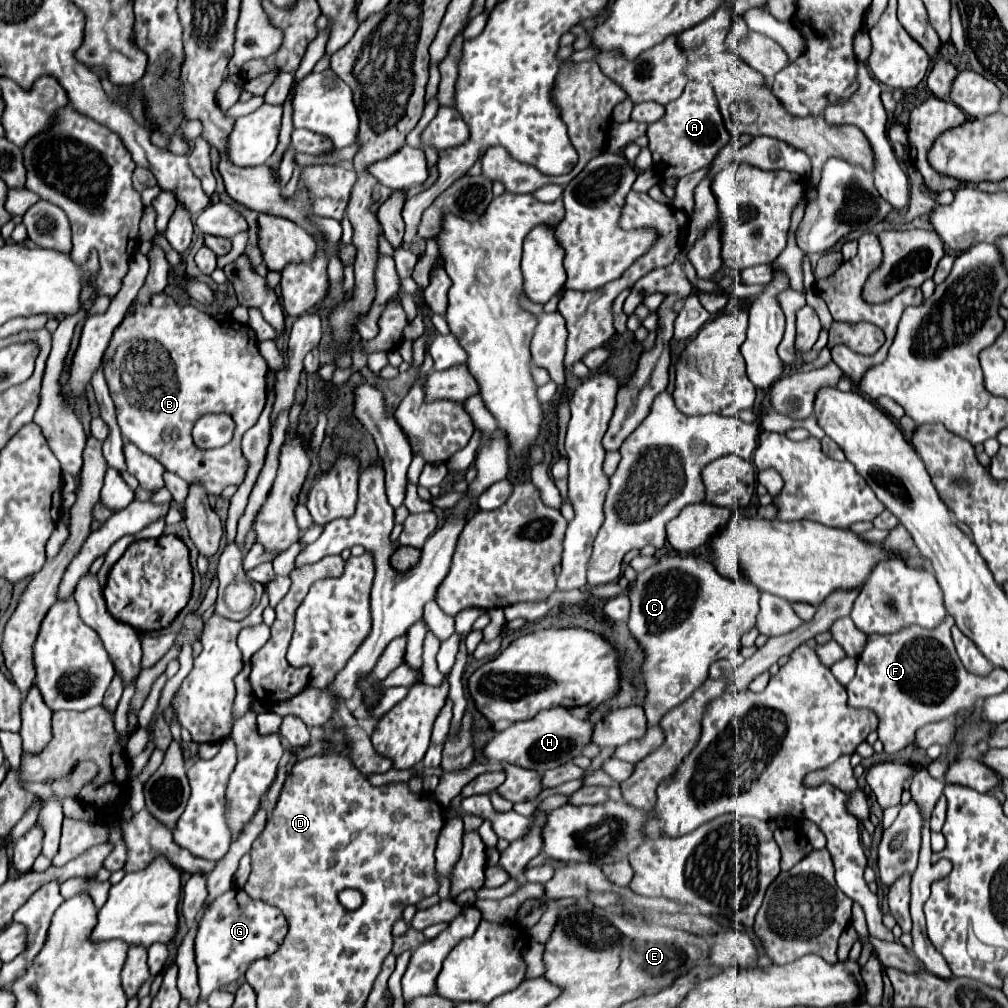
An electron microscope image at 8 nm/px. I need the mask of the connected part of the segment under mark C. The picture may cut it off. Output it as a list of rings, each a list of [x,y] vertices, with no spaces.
[[[662,556],[656,566],[650,566],[638,574],[634,590],[630,592],[632,610],[628,630],[644,652],[642,670],[648,693],[643,708],[649,726],[658,724],[666,712],[682,704],[700,684],[704,684],[712,662],[728,658],[728,654],[740,650],[742,634],[756,624],[758,596],[760,592],[754,588],[754,584],[720,576],[712,562],[704,562],[702,558],[694,556]]]

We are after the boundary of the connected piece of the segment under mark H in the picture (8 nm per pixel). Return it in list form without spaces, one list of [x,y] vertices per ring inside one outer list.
[[[550,708],[544,712],[538,712],[532,720],[520,720],[508,726],[506,730],[498,732],[484,748],[484,756],[488,760],[508,762],[520,768],[536,770],[538,774],[562,766],[566,762],[572,762],[574,756],[582,752],[582,746],[590,742],[592,736],[592,724],[586,720],[574,718],[566,708]]]

